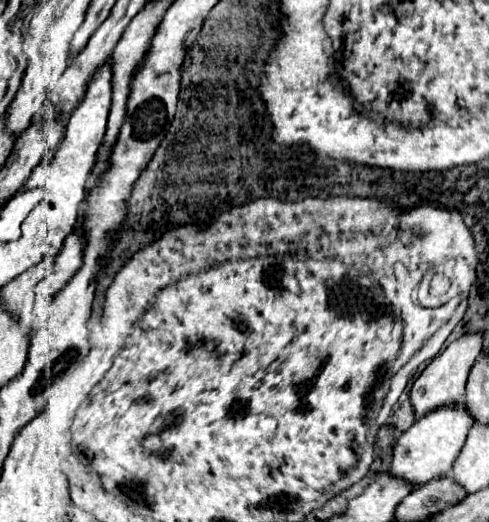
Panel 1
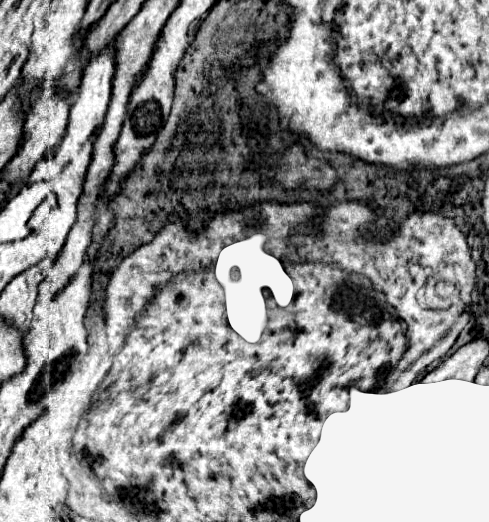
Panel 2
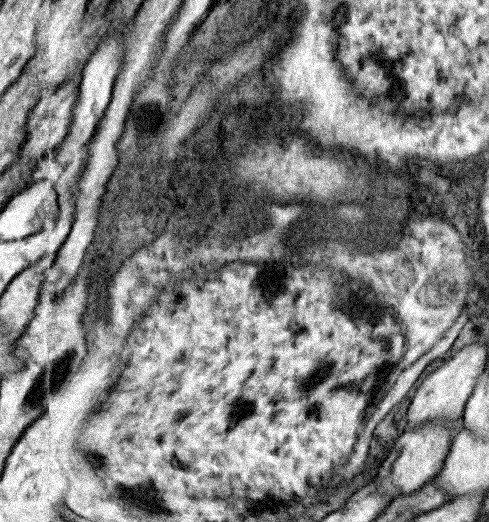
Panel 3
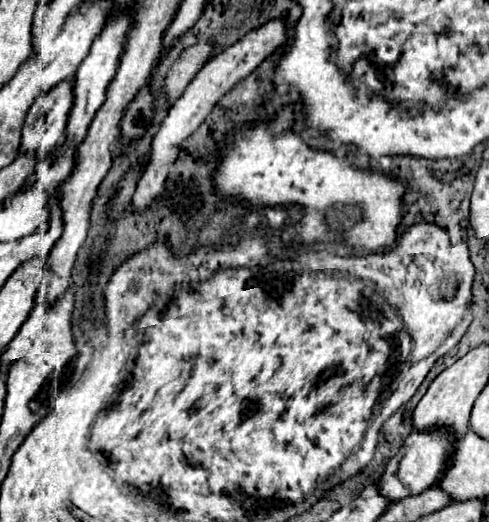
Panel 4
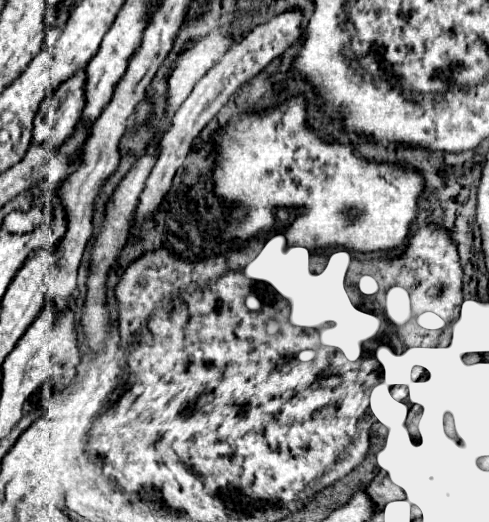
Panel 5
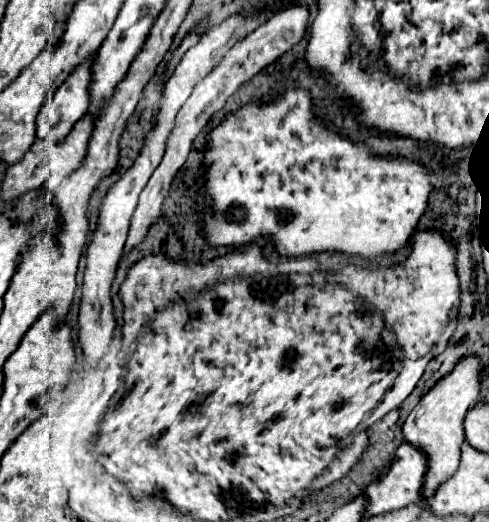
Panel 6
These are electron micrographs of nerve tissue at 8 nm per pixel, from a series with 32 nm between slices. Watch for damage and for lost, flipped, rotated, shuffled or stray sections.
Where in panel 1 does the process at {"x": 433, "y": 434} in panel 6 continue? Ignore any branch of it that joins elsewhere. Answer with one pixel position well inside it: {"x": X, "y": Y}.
{"x": 444, "y": 382}

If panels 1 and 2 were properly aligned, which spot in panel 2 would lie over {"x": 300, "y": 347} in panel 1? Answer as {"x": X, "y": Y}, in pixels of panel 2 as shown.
{"x": 297, "y": 347}

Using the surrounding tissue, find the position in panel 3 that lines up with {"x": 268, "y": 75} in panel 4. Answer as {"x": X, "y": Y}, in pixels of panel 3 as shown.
{"x": 275, "y": 73}

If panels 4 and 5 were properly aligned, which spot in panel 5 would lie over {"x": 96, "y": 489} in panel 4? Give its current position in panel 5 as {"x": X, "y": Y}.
{"x": 89, "y": 491}

